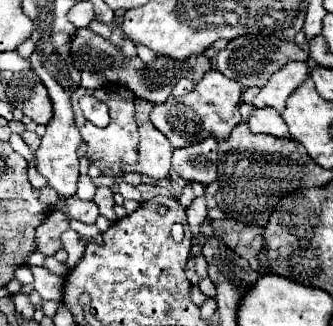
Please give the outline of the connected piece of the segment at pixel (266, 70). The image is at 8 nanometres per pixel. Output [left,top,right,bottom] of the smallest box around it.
[216,35,306,87]

